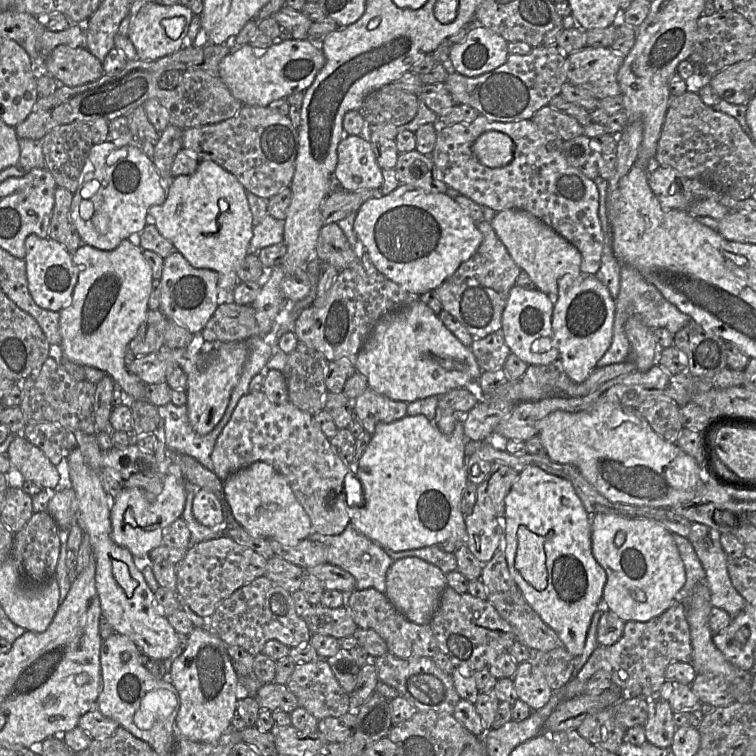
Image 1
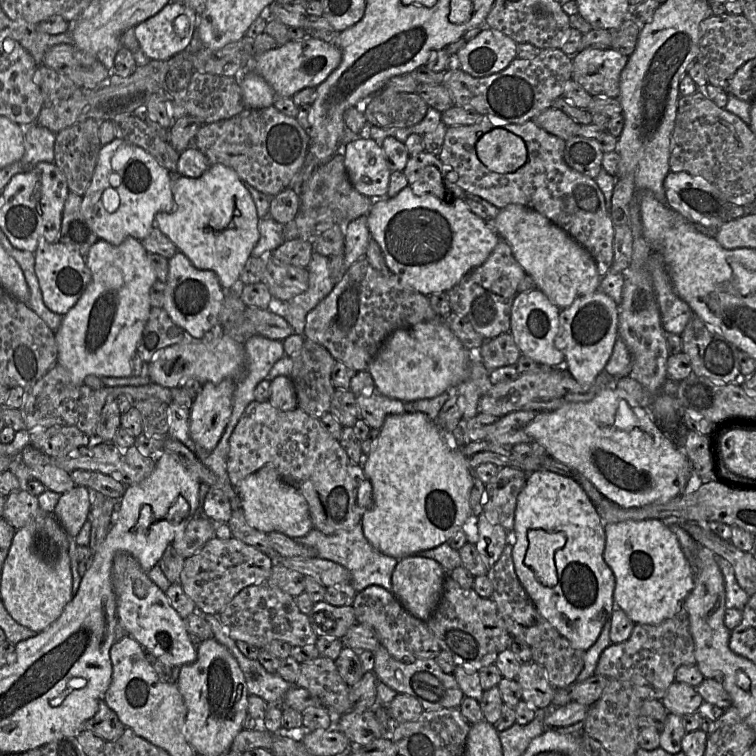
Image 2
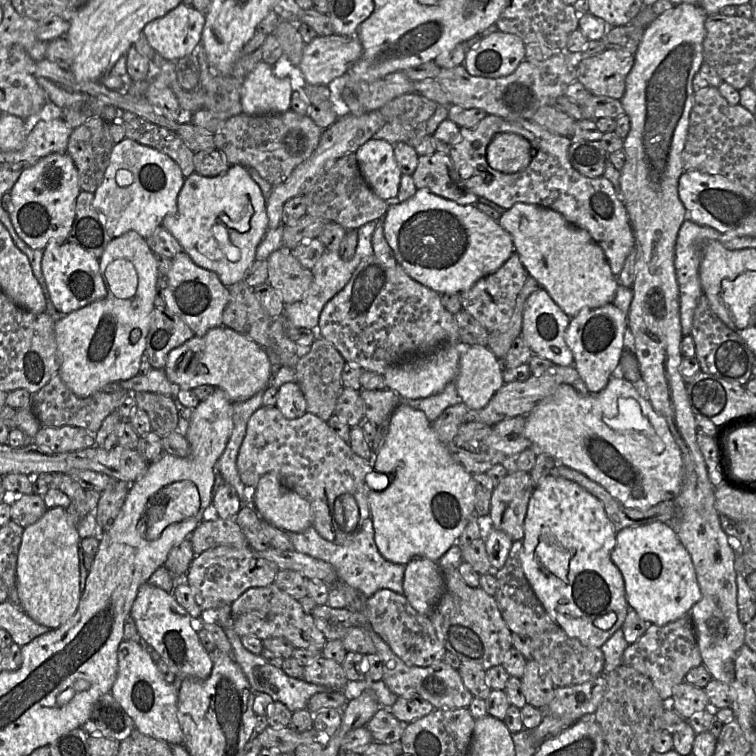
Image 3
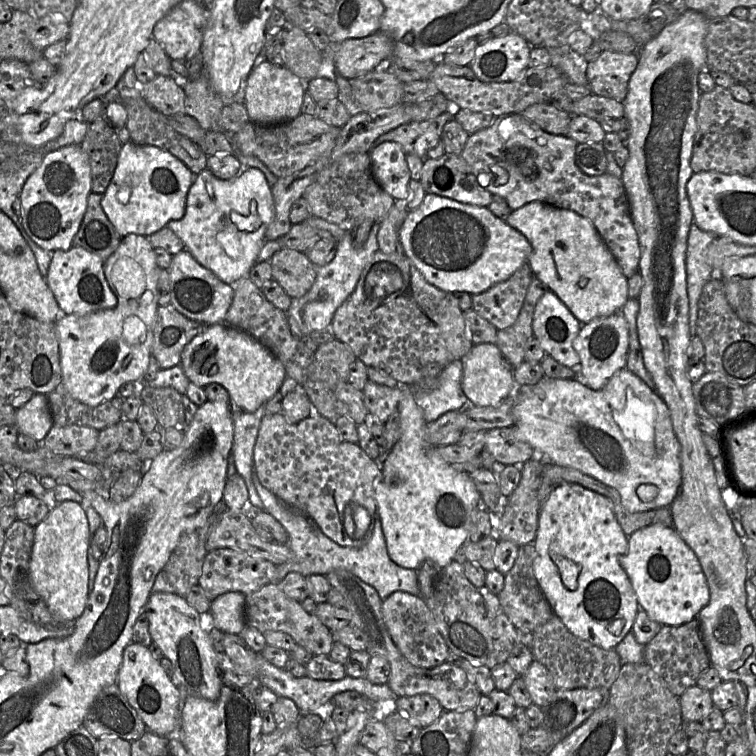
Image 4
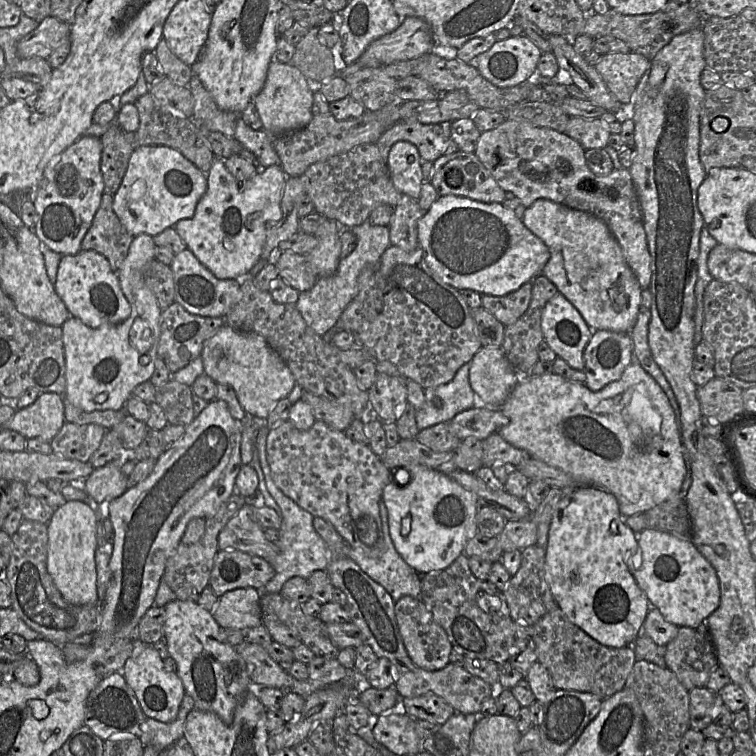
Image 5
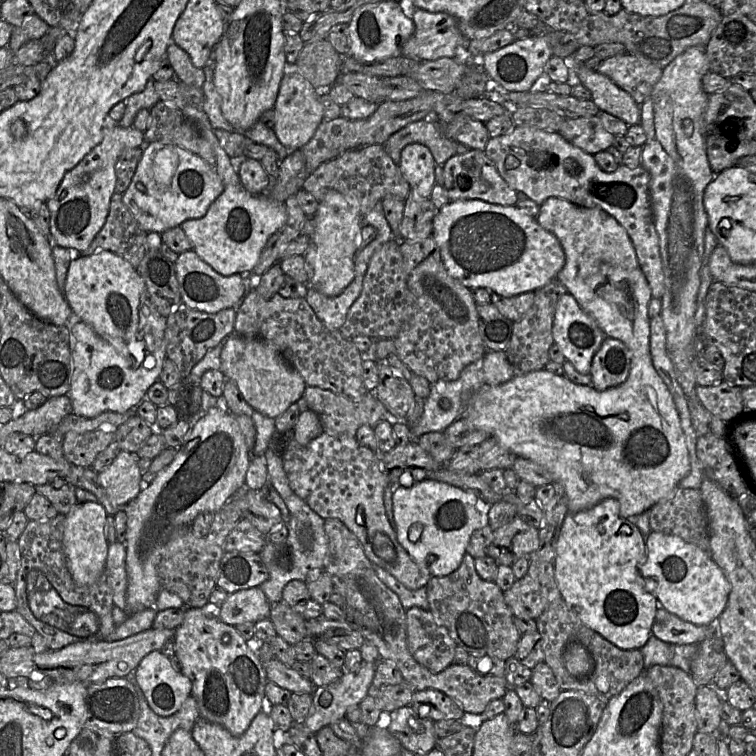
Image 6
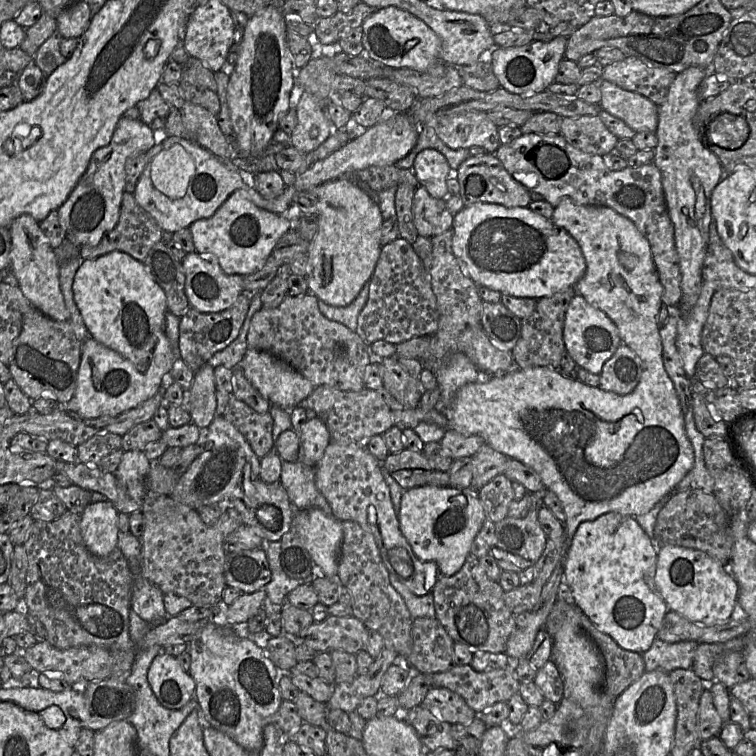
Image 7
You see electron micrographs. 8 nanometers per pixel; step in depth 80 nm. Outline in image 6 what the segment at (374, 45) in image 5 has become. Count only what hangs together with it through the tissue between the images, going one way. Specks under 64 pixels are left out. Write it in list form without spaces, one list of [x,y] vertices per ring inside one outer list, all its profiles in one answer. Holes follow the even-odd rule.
[[[415,8],[411,15],[415,30],[410,39],[402,46],[400,56],[423,61],[436,60],[447,57],[461,60],[467,64],[473,55],[469,54],[467,48],[468,40],[460,31],[458,21],[455,17],[444,12],[429,12]]]

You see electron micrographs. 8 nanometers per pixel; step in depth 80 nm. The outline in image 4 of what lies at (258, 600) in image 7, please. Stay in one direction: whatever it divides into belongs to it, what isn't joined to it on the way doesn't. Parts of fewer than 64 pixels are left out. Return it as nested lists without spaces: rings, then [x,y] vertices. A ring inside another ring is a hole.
[[[227,592],[212,601],[209,613],[214,627],[224,633],[240,636],[247,627],[245,622],[246,595],[241,592]]]

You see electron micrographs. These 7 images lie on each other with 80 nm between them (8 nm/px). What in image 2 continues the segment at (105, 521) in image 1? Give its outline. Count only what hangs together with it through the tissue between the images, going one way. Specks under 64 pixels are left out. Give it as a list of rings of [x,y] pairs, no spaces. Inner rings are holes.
[[[128,552],[115,554],[112,581],[116,594],[118,623],[144,649],[169,667],[181,667],[197,659],[197,645],[189,636],[184,619],[172,607],[166,593],[155,585]]]

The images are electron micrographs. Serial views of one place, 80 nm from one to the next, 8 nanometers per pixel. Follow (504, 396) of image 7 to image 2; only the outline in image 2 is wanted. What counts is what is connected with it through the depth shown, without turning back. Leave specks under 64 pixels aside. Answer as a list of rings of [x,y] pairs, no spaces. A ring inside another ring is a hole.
[[[508,205],[500,210],[492,221],[492,227],[500,239],[503,239],[510,246],[515,260],[525,273],[532,277],[536,283],[537,290],[542,291],[561,310],[569,307],[578,297],[589,295],[599,290],[601,276],[590,254],[540,213],[522,205]],[[613,382],[587,402],[565,403],[554,410],[538,412],[537,416],[526,426],[525,432],[534,441],[541,444],[550,457],[580,472],[603,497],[624,508],[641,508],[667,503],[683,493],[692,474],[692,466],[688,457],[664,435],[649,410],[641,407],[626,391],[617,389]]]

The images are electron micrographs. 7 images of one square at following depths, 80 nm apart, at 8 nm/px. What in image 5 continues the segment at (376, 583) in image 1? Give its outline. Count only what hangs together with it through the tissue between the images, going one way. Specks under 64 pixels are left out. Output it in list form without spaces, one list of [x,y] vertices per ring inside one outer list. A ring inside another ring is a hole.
[[[254,446],[253,458],[250,466],[253,467],[259,478],[256,498],[252,501],[255,507],[269,506],[277,511],[282,520],[279,539],[274,542],[278,552],[272,559],[265,559],[275,570],[273,578],[260,590],[262,593],[281,593],[284,583],[292,577],[300,576],[308,579],[317,570],[326,570],[333,555],[323,538],[313,527],[314,516],[302,509],[296,502],[287,497],[273,482],[271,474],[264,478],[257,448]],[[385,534],[385,548],[380,556],[370,557],[351,547],[346,548],[346,556],[383,586],[395,602],[402,596],[421,599],[421,575],[404,562],[389,534]]]

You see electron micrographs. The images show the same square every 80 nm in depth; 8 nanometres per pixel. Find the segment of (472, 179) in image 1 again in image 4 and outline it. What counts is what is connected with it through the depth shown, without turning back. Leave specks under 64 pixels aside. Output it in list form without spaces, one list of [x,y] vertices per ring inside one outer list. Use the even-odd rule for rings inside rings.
[[[505,114],[496,116],[489,127],[470,134],[460,155],[470,167],[471,172],[476,175],[480,186],[494,197],[504,199],[512,211],[527,203],[542,202],[573,211],[588,219],[613,255],[622,273],[629,278],[638,273],[640,246],[621,177],[606,173],[600,176],[584,174],[575,164],[577,144],[567,135],[554,135],[542,130],[520,114]]]

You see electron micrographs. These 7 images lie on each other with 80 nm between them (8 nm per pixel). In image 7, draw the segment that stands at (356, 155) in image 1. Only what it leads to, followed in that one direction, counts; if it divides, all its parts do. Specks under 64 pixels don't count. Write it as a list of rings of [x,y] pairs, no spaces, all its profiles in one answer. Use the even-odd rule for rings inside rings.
[[[435,149],[420,151],[412,166],[419,185],[434,198],[445,199],[449,194],[447,178],[454,173],[445,156]]]

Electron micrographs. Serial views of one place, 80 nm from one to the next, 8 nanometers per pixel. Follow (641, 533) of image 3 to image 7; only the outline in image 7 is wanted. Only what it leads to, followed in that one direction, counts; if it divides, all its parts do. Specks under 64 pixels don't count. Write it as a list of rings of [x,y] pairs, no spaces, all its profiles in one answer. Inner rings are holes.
[[[659,545],[654,584],[668,610],[705,626],[727,623],[738,608],[739,586],[727,566],[707,553],[676,545]]]

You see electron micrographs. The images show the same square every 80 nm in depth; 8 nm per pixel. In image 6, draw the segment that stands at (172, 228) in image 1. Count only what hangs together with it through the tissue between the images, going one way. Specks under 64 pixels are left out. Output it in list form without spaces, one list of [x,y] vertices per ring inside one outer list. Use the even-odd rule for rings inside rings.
[[[187,104],[181,111],[187,119],[196,124],[202,135],[211,143],[216,156],[215,169],[222,179],[224,190],[210,205],[207,213],[203,217],[186,220],[180,225],[180,227],[192,245],[191,250],[196,252],[196,254],[204,262],[210,265],[217,273],[223,276],[230,276],[233,274],[250,274],[257,265],[262,250],[269,237],[281,228],[287,220],[287,212],[284,203],[273,198],[269,191],[272,189],[275,182],[288,182],[291,178],[304,172],[303,155],[300,150],[297,150],[281,159],[278,165],[277,175],[272,177],[273,182],[269,190],[261,194],[251,194],[241,185],[239,177],[236,173],[236,163],[233,163],[232,159],[220,146],[210,120],[202,108],[193,104]]]

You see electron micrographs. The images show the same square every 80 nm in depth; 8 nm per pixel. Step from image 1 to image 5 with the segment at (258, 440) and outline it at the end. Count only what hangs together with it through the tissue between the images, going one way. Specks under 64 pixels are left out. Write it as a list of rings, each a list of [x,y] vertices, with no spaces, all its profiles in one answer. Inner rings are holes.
[[[316,420],[308,430],[299,430],[289,421],[272,428],[266,438],[266,455],[275,485],[302,509],[334,526],[344,541],[356,551],[370,557],[380,556],[385,548],[385,533],[380,516],[379,501],[384,487],[393,482],[392,471],[368,445],[349,439],[343,432]]]

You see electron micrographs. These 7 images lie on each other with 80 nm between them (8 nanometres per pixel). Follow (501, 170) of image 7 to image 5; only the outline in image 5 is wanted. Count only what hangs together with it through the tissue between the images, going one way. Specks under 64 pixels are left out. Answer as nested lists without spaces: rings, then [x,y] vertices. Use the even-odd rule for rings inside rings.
[[[457,151],[441,156],[433,162],[434,172],[430,183],[439,196],[466,197],[483,203],[502,203],[506,192],[474,153]]]

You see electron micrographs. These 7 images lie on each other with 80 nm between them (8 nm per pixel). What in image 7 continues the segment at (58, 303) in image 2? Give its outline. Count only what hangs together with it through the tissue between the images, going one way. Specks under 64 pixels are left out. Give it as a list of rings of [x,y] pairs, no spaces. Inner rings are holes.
[[[120,251],[84,259],[75,274],[72,291],[90,336],[144,371],[167,313],[165,295],[144,263]]]

